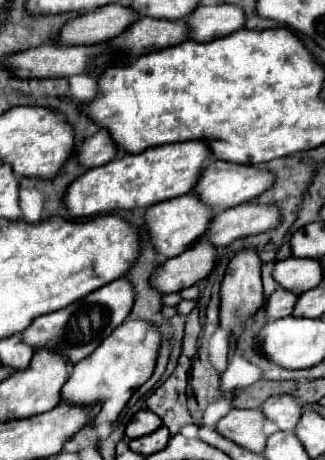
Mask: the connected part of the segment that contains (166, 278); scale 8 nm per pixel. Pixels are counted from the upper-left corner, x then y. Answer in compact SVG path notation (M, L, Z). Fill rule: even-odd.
M203 238L183 254L165 260L153 274L151 284L163 294L181 292L183 288L189 288L207 278L215 266L215 260L217 248Z

